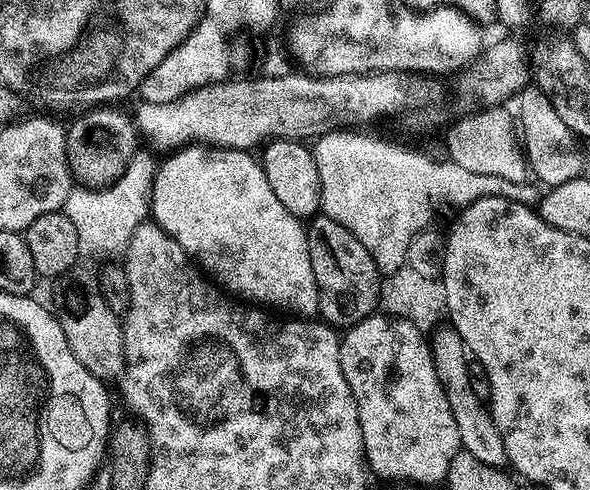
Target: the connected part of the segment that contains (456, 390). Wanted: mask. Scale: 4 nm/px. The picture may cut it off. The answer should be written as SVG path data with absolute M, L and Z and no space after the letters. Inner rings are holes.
M449 328L446 331L437 340L430 341L431 356L435 360L437 378L445 390L445 398L449 398L453 422L457 422L457 434L462 451L473 454L473 458L477 458L477 462L485 462L485 466L506 469L508 462L505 442L501 442L501 430L497 430L497 422L493 422L490 407L481 398L477 398L477 393L471 388L471 364L465 355L463 339L454 329Z

